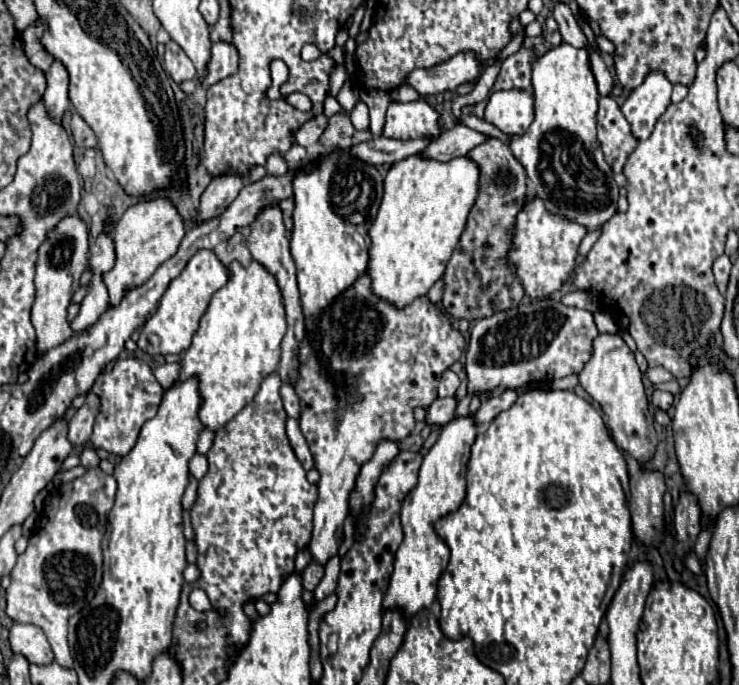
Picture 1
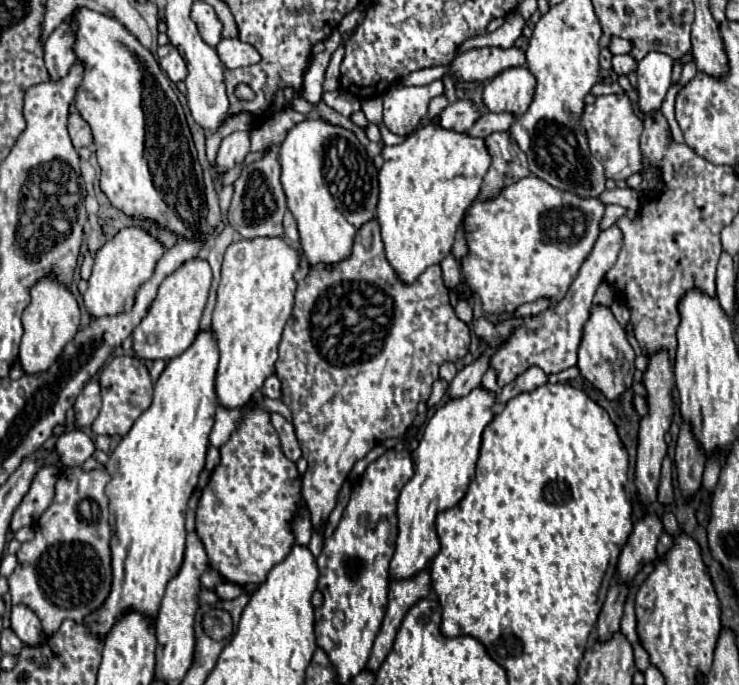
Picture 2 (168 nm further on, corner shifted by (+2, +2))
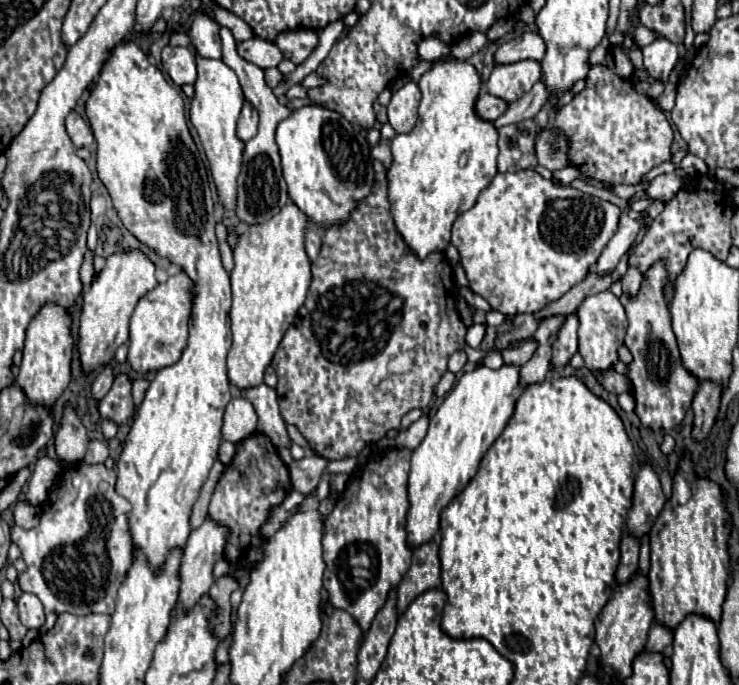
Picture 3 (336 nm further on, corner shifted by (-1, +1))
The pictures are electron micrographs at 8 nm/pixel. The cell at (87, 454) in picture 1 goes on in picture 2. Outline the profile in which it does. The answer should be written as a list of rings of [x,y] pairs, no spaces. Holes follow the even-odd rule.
[[[73,429],[71,433],[63,433],[55,447],[57,447],[57,453],[61,455],[61,461],[67,467],[79,467],[95,453],[93,441],[81,429]]]

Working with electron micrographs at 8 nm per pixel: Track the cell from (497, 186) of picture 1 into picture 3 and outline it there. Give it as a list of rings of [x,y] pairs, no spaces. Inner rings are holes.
[[[522,120],[520,124],[508,124],[498,130],[500,156],[498,172],[517,172],[535,167],[535,138],[538,134],[534,120]]]

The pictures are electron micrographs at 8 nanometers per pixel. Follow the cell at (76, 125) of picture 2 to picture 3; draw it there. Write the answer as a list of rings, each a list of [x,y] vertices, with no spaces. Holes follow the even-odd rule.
[[[74,110],[66,116],[66,132],[68,132],[68,136],[76,148],[94,144],[94,134],[92,134],[90,124]]]

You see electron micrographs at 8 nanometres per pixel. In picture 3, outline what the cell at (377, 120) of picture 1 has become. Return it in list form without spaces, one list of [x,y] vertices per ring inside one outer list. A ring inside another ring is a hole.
[[[454,56],[436,60],[432,62],[432,68],[422,74],[418,86],[422,90],[418,124],[412,132],[396,134],[390,142],[394,162],[388,170],[388,198],[392,204],[392,218],[404,242],[412,252],[416,252],[418,258],[426,258],[434,250],[446,250],[446,246],[450,244],[450,230],[456,216],[472,208],[472,204],[476,204],[478,200],[478,194],[488,188],[488,184],[496,176],[498,130],[494,122],[482,120],[476,112],[476,100],[480,94],[482,80],[470,62],[458,60]]]

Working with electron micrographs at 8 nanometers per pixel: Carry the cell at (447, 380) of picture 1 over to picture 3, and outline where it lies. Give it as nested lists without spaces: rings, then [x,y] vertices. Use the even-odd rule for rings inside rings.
[[[460,350],[460,352],[456,352],[456,354],[452,354],[452,356],[450,356],[448,370],[452,370],[452,372],[460,372],[460,370],[466,366],[466,362],[468,362],[466,352],[464,352],[464,350]]]

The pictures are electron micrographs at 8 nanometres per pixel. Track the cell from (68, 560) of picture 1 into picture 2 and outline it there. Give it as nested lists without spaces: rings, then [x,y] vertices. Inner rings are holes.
[[[71,467],[61,471],[55,485],[55,499],[39,517],[35,537],[17,551],[19,565],[9,577],[13,605],[29,607],[39,619],[45,635],[57,633],[65,619],[81,621],[97,609],[111,589],[111,527],[105,485],[107,469],[81,471]]]

